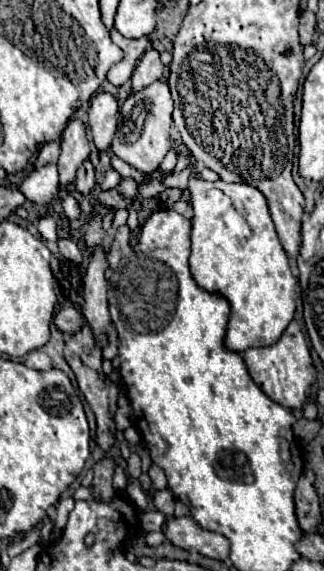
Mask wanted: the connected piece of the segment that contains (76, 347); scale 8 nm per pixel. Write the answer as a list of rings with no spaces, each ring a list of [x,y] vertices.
[[[87,324],[65,342],[65,360],[71,366],[71,370],[75,372],[77,384],[79,384],[87,404],[95,412],[95,418],[97,418],[97,444],[107,452],[115,442],[115,420],[113,420],[113,416],[115,416],[115,410],[117,410],[119,390],[105,386],[107,376],[101,370],[101,360],[103,360],[101,350],[95,346],[95,340],[91,336],[91,328]]]

